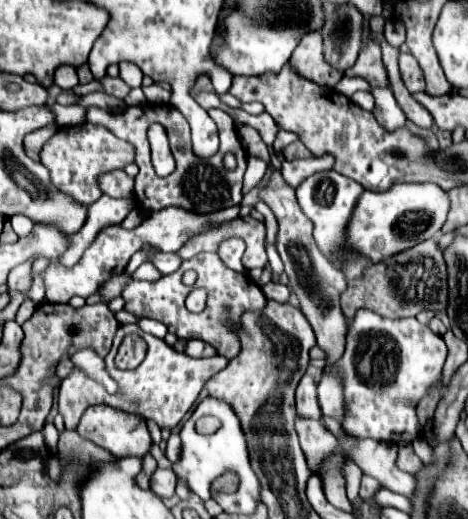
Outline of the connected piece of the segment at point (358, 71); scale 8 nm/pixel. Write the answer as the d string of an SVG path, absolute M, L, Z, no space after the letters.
M371 31L367 35L365 47L359 53L357 63L353 67L349 67L343 75L345 77L363 77L371 87L388 86L387 71L383 69L383 63L381 63L381 47L375 41Z

